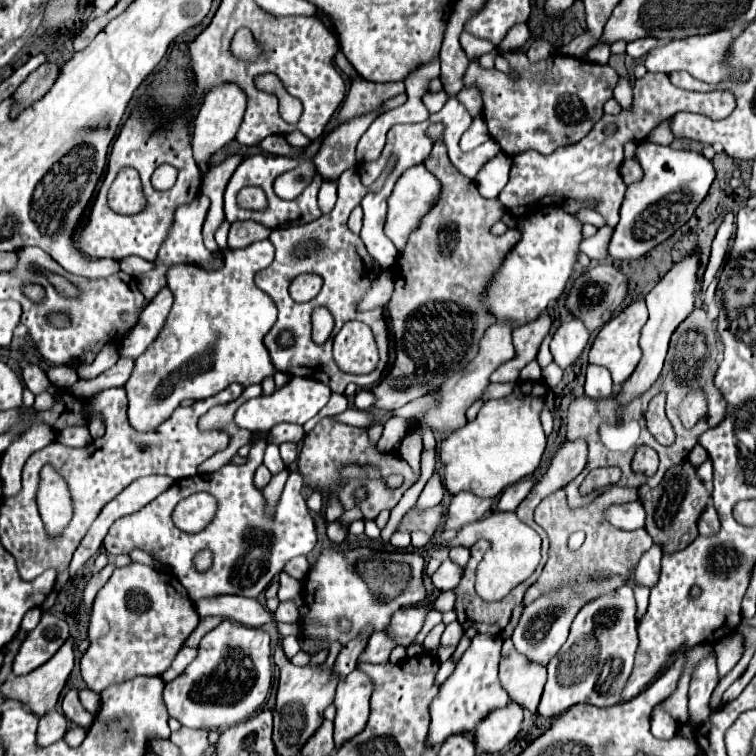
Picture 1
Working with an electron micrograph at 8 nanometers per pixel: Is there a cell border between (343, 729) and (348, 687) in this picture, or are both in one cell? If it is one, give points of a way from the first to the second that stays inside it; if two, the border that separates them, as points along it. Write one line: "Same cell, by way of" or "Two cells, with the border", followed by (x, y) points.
Same cell, by way of (346, 708)

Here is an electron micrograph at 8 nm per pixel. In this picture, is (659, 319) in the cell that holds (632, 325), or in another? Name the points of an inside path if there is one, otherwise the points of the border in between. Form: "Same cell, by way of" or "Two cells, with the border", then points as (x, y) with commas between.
Two cells, with the border (618, 388), (629, 380), (630, 375), (637, 369), (638, 363), (643, 357), (639, 340), (642, 329), (649, 319), (649, 311), (644, 297)

